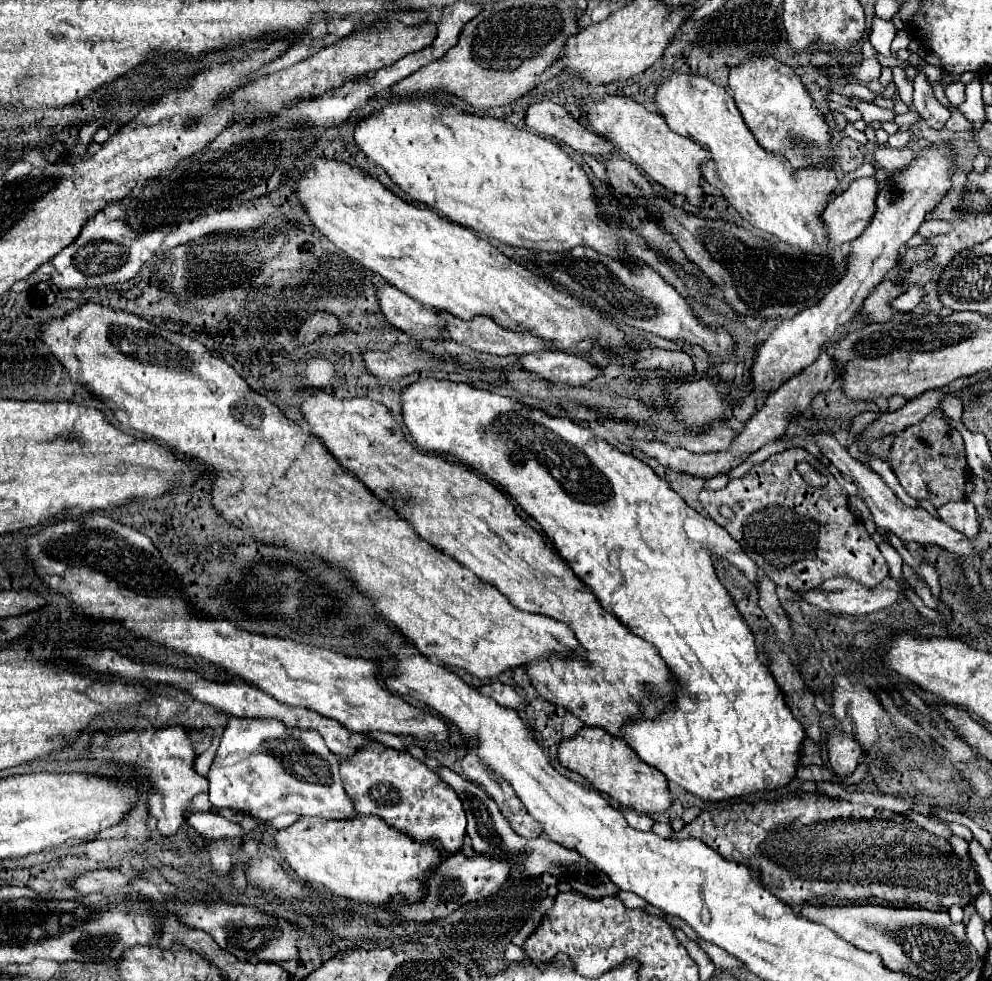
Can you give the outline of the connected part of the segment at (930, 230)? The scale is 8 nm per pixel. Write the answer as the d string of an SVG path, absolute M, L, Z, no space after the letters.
M926 218L924 224L920 226L920 234L926 236L926 238L938 236L938 234L948 234L948 230L950 230L950 224L948 222L934 220L934 218Z

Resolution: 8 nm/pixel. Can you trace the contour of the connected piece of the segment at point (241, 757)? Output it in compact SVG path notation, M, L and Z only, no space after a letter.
M230 718L214 764L208 772L210 782L210 804L216 808L234 808L256 820L272 820L280 814L300 814L300 816L322 816L328 820L350 820L358 816L354 802L348 798L340 774L338 758L326 748L324 740L318 738L314 730L288 728L278 720L246 720Z

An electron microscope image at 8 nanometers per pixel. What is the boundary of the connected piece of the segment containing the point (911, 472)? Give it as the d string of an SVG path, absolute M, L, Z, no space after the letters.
M934 410L896 438L890 450L890 466L912 498L928 500L934 506L942 506L950 500L964 500L974 490L972 472L964 460L962 436L944 422L940 410Z

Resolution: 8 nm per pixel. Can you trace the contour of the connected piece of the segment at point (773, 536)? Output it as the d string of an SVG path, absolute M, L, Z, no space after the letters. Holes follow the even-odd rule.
M790 448L780 454L770 456L766 462L756 464L750 474L744 478L734 478L726 484L726 488L710 492L702 488L700 502L708 516L716 520L720 526L724 526L732 538L742 546L742 550L756 562L756 566L776 584L784 586L792 592L808 592L810 588L818 588L824 580L836 578L836 576L848 576L860 582L866 588L878 586L888 576L888 564L884 556L880 554L876 542L870 538L870 534L864 528L864 522L850 512L848 508L848 494L844 488L834 480L830 470L818 462L816 456L808 454L802 448ZM796 462L810 462L820 474L828 478L828 484L824 488L812 488L802 480L802 476L796 472ZM730 506L734 510L734 518L720 516L718 508Z

